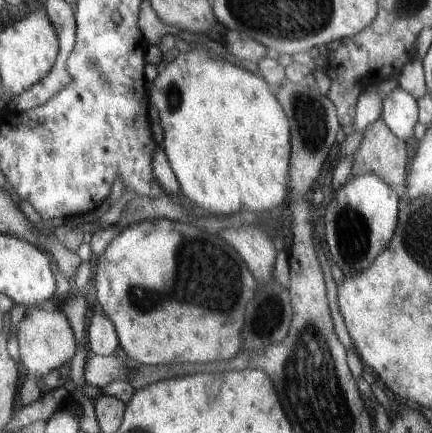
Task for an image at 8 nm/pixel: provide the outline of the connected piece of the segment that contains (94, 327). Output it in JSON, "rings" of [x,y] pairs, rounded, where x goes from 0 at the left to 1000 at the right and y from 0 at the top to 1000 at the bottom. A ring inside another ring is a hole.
{"rings":[[[243,721],[213,734],[204,785],[213,808],[227,820],[259,822],[280,799],[273,760]]]}

